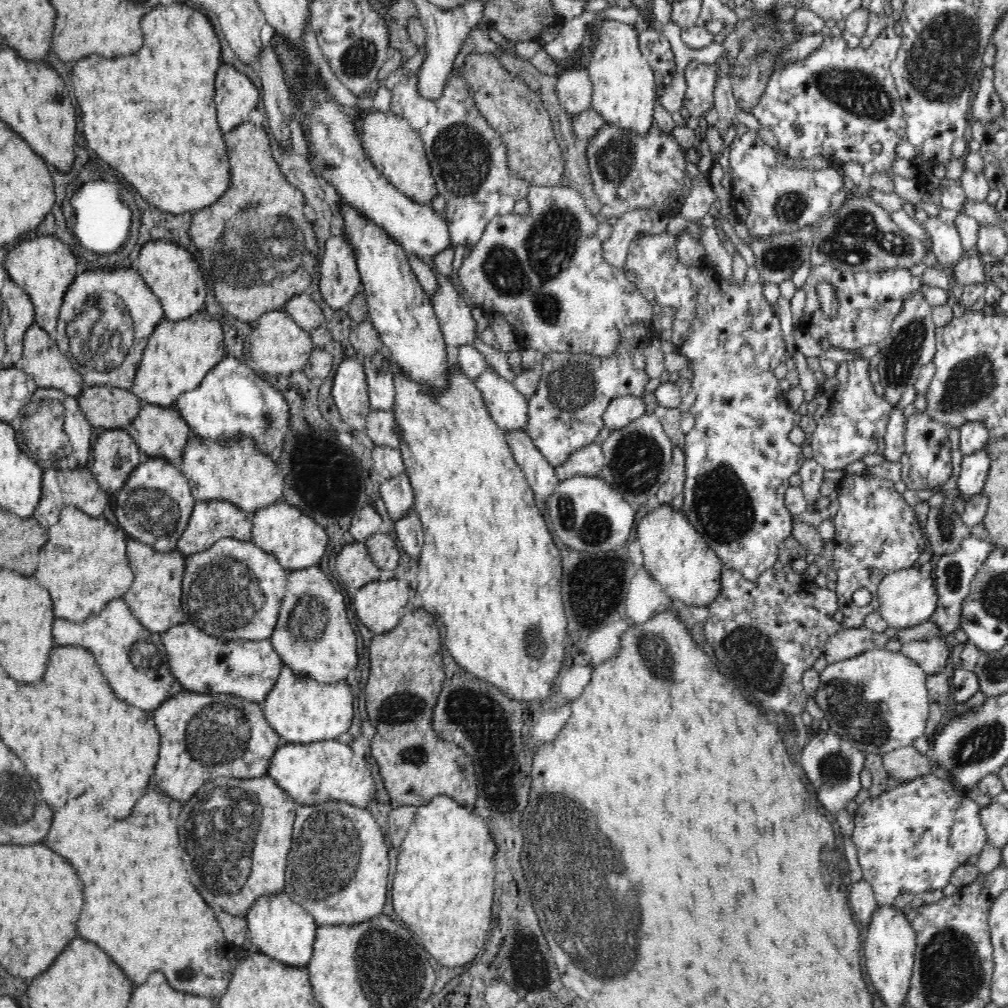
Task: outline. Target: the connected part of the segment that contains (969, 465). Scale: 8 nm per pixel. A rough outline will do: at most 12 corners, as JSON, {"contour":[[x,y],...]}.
{"contour":[[986,446],[963,455],[959,495],[983,490],[991,465]]}

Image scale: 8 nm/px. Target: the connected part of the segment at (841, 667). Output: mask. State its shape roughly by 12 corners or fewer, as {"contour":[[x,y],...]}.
{"contour":[[872,649],[830,663],[830,731],[883,756],[925,734],[922,667]]}

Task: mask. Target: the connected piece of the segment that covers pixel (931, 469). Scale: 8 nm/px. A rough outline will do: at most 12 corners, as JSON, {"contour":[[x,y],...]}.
{"contour":[[925,411],[907,418],[902,489],[952,476],[948,429]]}

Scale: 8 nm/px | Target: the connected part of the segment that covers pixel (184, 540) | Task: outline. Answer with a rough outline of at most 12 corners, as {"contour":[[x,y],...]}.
{"contour":[[196,501],[177,549],[202,553],[221,538],[250,541],[250,515]]}

